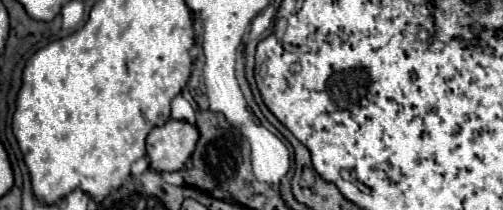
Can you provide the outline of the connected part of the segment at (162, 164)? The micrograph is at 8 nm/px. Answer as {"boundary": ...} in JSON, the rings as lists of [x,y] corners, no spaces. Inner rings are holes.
{"boundary":[[[167,120],[163,126],[155,126],[147,138],[147,154],[151,158],[151,168],[157,172],[181,170],[187,158],[193,154],[199,140],[199,128],[185,120]]]}

